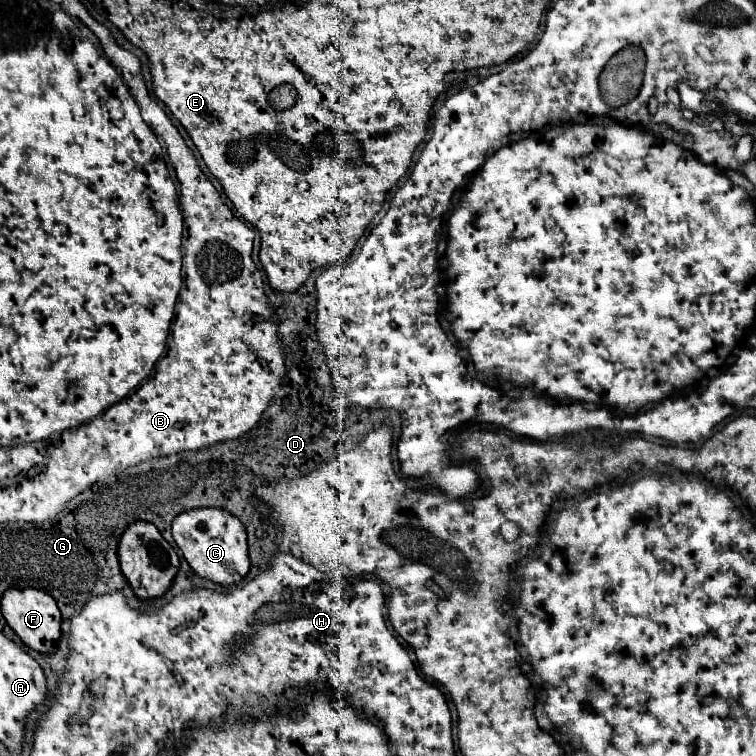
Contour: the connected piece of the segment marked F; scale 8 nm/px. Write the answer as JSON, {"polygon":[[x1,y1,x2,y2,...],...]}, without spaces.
{"polygon":[[9,589,9,593,3,593,1,613,27,647,41,653,55,649,55,641,61,637,61,613,49,593,43,593,43,589]]}

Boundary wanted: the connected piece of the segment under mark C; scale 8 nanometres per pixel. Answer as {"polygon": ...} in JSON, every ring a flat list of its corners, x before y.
{"polygon":[[191,509,179,513,171,523,171,535,181,549,187,563,193,571,205,579,213,579,223,585,231,585,241,581,249,571,249,555,247,555,247,535,243,523,227,513,225,509]]}

